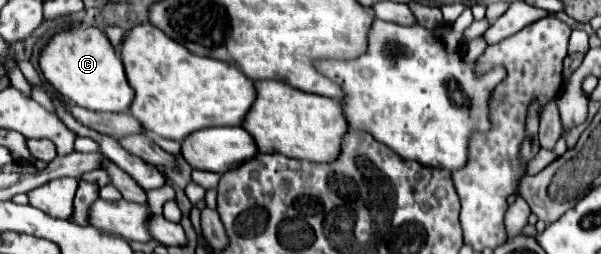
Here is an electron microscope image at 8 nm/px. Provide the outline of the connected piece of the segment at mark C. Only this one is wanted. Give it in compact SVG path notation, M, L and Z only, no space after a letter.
M78 26L54 34L42 48L40 72L44 80L66 100L94 112L126 112L134 100L134 90L130 88L124 64L116 50L112 48L106 34L94 26Z

